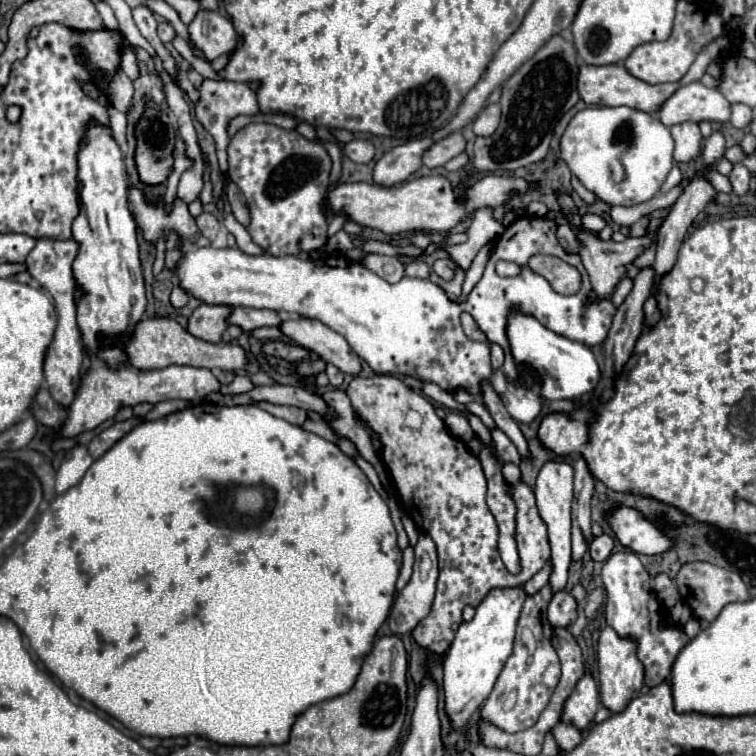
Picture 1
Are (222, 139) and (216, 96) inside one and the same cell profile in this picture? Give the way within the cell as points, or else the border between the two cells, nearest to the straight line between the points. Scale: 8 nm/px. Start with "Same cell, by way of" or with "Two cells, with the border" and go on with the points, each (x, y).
Same cell, by way of (222, 118)

